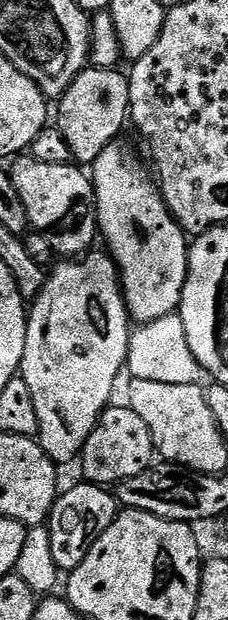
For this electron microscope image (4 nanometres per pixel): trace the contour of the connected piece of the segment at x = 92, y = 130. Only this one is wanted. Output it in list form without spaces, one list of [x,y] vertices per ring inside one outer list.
[[[88,68],[73,79],[71,87],[63,91],[59,106],[58,129],[62,130],[65,140],[71,148],[72,157],[81,164],[95,163],[105,148],[109,148],[122,132],[123,125],[128,125],[131,112],[131,83],[128,75],[119,68]]]

